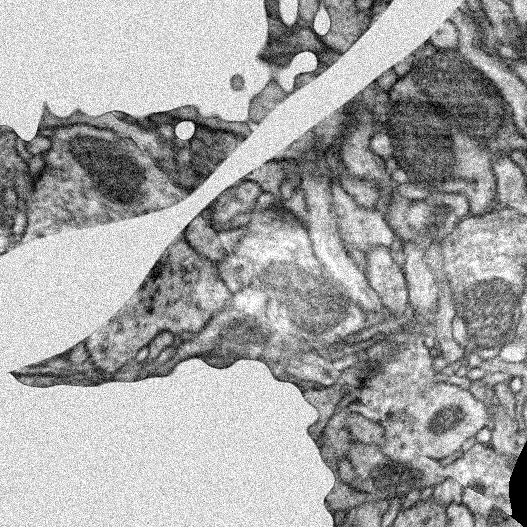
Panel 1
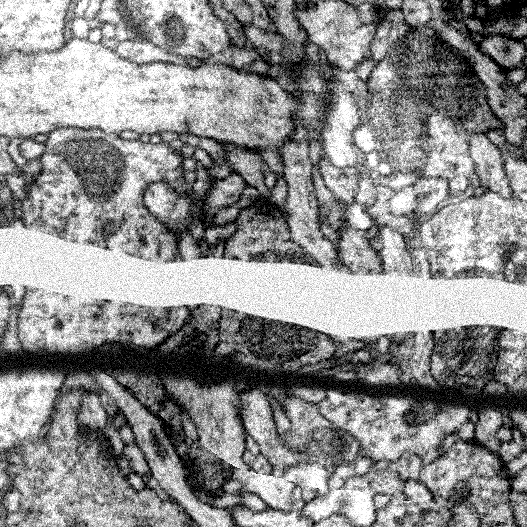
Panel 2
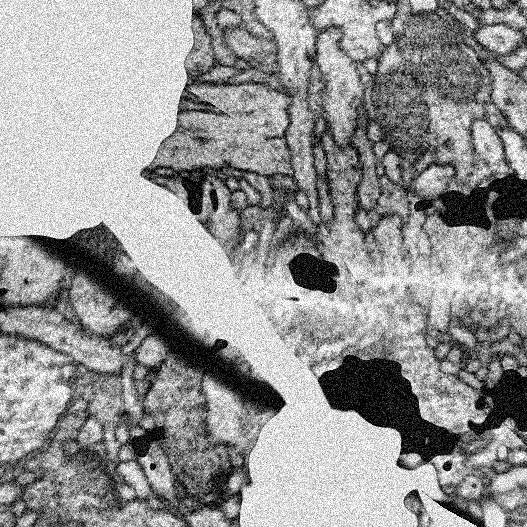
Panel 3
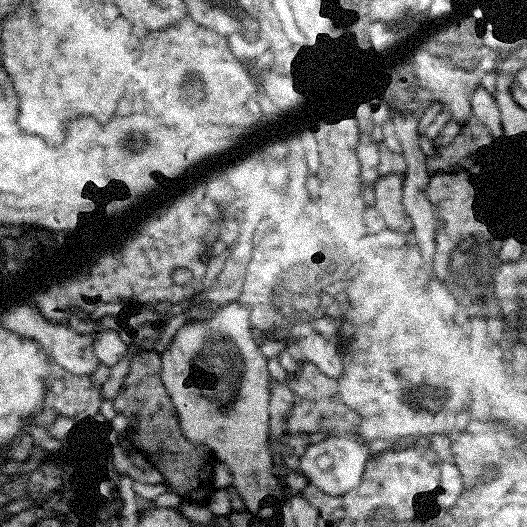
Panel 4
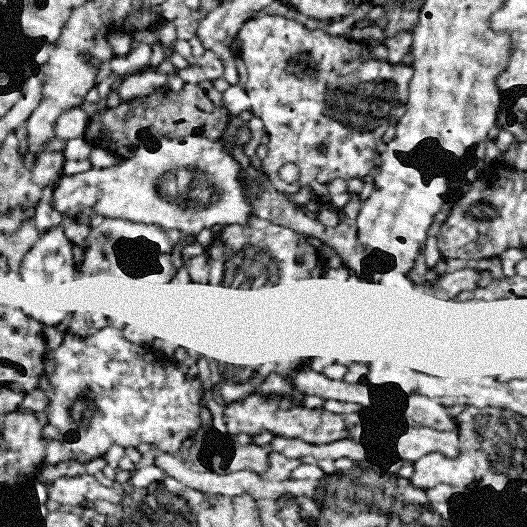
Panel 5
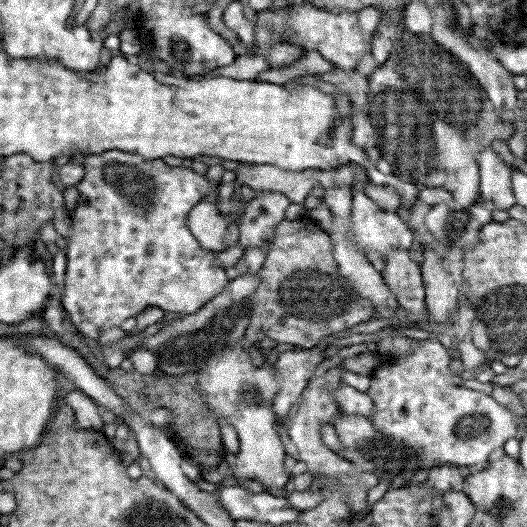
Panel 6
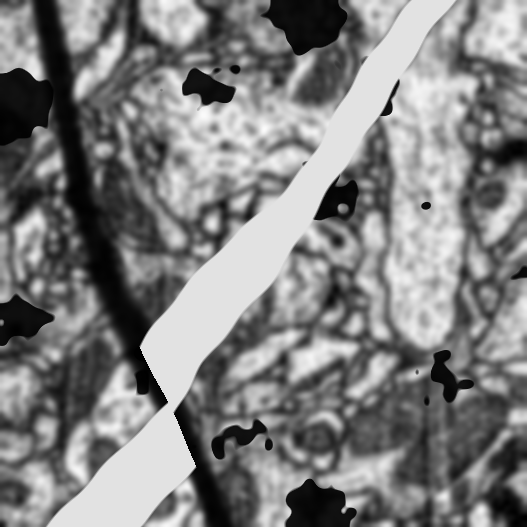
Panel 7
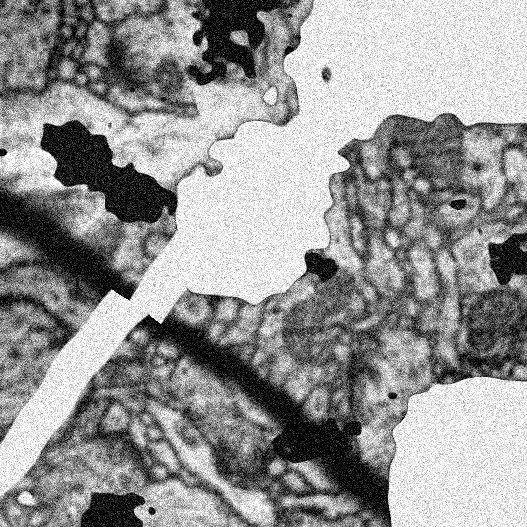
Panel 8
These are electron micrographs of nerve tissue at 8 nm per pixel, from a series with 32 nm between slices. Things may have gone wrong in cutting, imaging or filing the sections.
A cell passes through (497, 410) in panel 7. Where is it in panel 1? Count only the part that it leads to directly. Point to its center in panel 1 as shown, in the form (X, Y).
(451, 126)

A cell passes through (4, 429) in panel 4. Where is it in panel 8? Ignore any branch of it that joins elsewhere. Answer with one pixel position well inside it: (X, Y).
(8, 364)

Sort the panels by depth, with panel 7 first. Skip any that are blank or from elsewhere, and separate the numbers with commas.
7, 6, 1, 2, 8, 3, 5, 4

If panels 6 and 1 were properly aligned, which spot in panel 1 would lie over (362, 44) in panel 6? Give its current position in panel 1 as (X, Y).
(357, 25)

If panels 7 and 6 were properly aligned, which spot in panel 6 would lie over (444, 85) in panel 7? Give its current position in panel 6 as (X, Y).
(119, 92)

